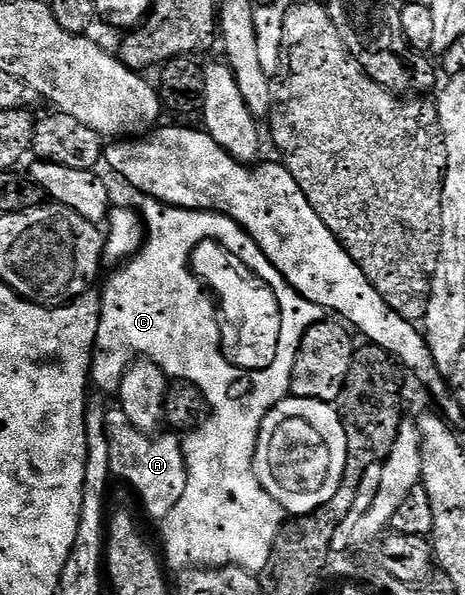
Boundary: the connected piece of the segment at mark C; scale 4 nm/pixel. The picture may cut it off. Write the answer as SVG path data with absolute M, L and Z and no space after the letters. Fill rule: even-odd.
M146 200L143 206L140 206L140 213L144 223L144 241L140 249L134 253L134 257L129 259L125 264L119 265L118 270L106 282L106 287L100 290L102 299L102 307L100 308L100 324L96 332L96 340L94 341L94 357L90 363L90 376L93 385L99 386L102 390L117 391L122 373L126 371L135 356L147 358L149 362L154 362L166 374L167 379L181 380L190 382L193 386L198 387L202 392L203 398L206 399L208 413L205 415L204 421L197 428L191 429L189 433L182 438L182 451L184 452L184 460L186 461L186 487L184 488L184 496L180 496L180 504L176 504L176 508L172 508L172 512L168 512L168 516L161 523L162 526L162 542L166 545L166 554L164 550L164 562L167 567L182 566L181 568L213 568L216 566L239 566L241 570L253 571L255 568L261 567L262 563L268 560L270 549L273 548L273 542L276 540L277 533L280 532L284 521L284 511L282 505L268 493L260 484L260 480L254 474L254 449L258 443L258 433L262 427L264 416L268 416L268 412L281 402L283 398L290 394L290 377L292 376L292 364L296 360L296 352L300 340L304 336L304 332L309 328L312 322L321 322L324 318L324 312L316 304L305 302L301 296L291 291L290 285L286 282L284 276L280 276L280 272L268 259L264 256L264 252L260 252L260 248L254 242L253 238L249 238L245 230L241 230L227 214L219 214L208 210L182 210L179 206L167 206L165 202L155 202ZM194 273L198 274L214 274L214 286L218 290L234 290L239 286L242 290L258 290L261 286L267 286L270 291L266 294L266 302L262 298L226 298L222 302L222 310L226 314L242 314L242 326L234 326L230 330L230 335L226 338L226 347L222 347L222 322L218 319L218 306L214 303L212 295L206 291L206 286L197 278ZM253 326L258 330L263 330L266 334L274 334L270 339L257 338L254 335ZM257 350L262 350L262 354L267 360L263 366L250 366L250 357Z

